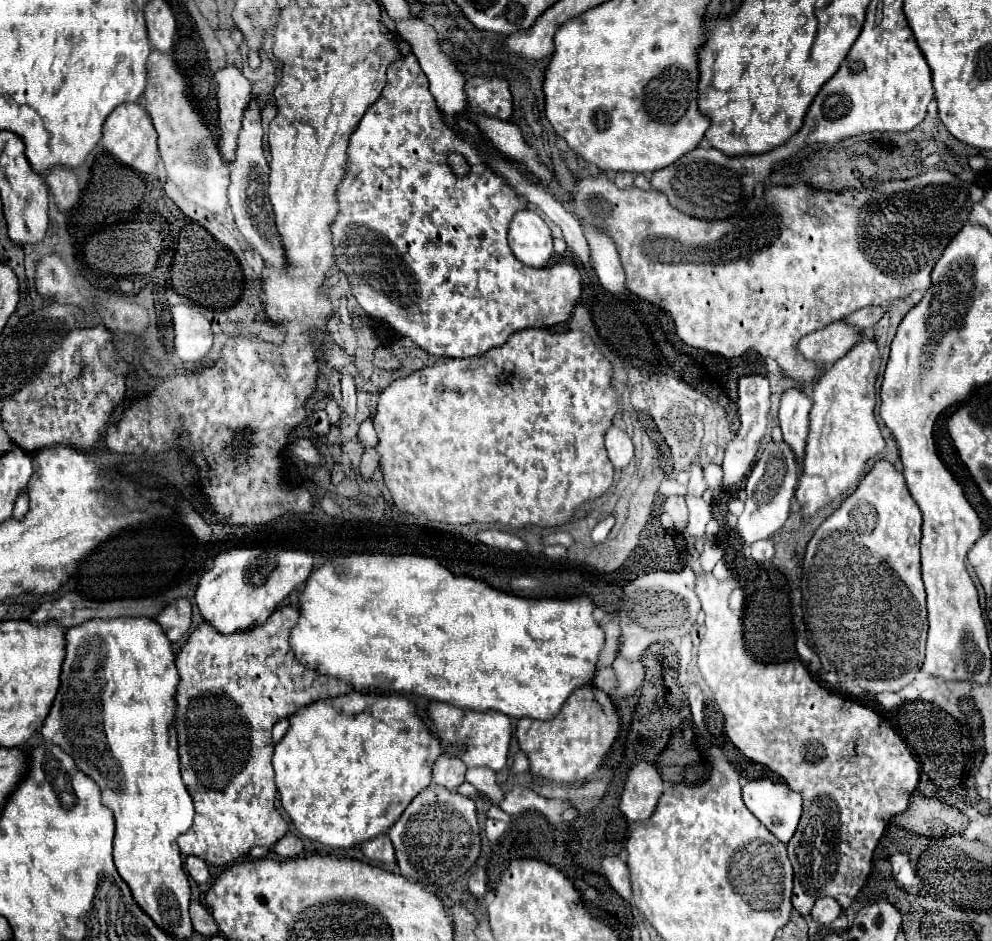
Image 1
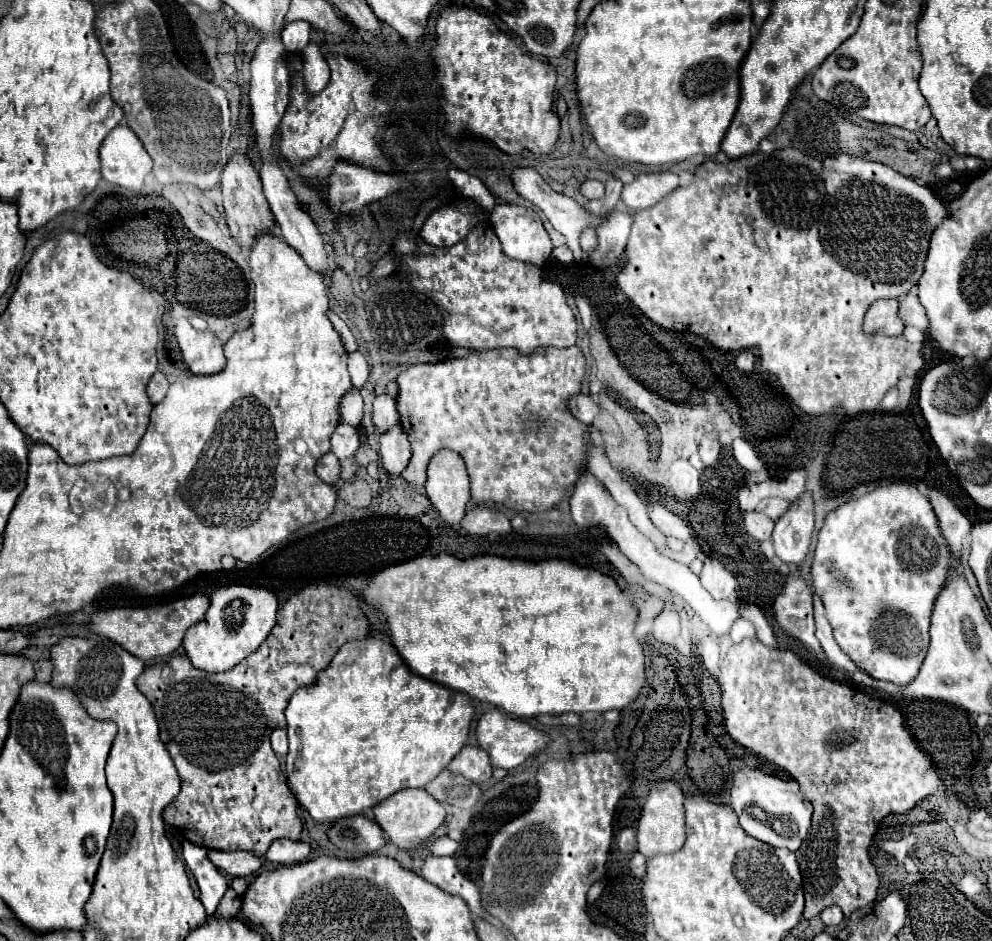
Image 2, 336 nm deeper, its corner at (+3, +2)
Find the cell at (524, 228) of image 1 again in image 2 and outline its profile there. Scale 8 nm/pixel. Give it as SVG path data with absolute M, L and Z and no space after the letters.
M496 205L494 211L490 213L490 225L496 233L496 237L502 243L502 251L510 257L510 259L518 259L524 263L534 263L534 265L542 265L550 253L552 253L552 245L550 245L550 237L538 217L536 211L520 207L520 205Z

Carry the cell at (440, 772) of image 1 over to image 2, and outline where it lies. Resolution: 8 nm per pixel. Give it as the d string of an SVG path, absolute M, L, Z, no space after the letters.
M466 745L448 765L452 773L462 775L464 779L482 785L488 783L492 777L492 765L488 759L488 753L484 753L480 747Z

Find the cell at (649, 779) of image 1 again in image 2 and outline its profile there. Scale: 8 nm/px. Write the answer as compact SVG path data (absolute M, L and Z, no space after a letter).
M660 781L650 791L642 815L638 819L638 851L650 859L662 853L674 853L684 845L686 831L684 831L684 793L678 783L674 781Z

